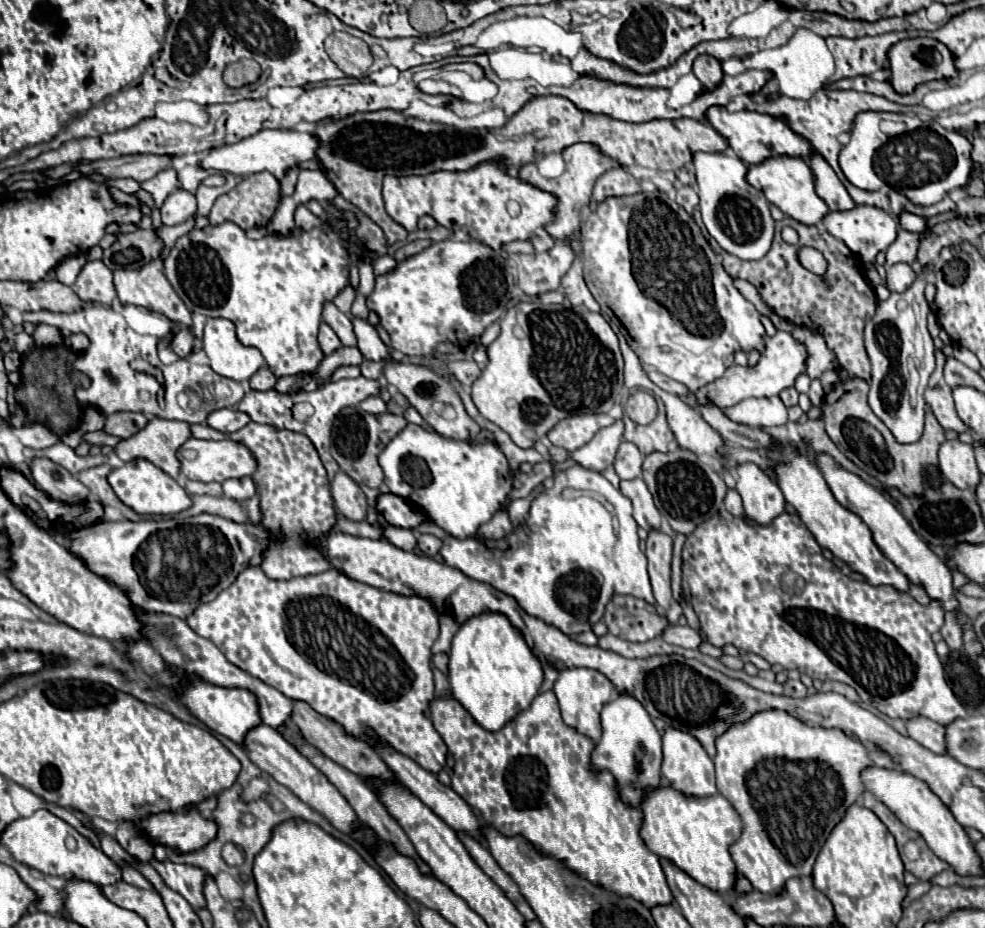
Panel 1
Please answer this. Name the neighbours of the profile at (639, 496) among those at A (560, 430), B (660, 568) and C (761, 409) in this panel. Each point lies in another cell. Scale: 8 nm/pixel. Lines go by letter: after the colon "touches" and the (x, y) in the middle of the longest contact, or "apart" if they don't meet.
A: apart
B: touches (653, 529)
C: apart

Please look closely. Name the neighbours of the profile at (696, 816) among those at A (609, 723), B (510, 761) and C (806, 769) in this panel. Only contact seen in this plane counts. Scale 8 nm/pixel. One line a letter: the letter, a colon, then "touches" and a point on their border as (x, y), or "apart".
A: touches (655, 787)
B: touches (641, 837)
C: touches (739, 833)

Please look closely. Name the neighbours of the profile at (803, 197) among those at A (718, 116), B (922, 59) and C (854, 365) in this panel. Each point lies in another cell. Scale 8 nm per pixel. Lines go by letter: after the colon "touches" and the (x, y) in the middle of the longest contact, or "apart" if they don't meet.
A: touches (778, 155)
B: apart
C: touches (801, 222)

